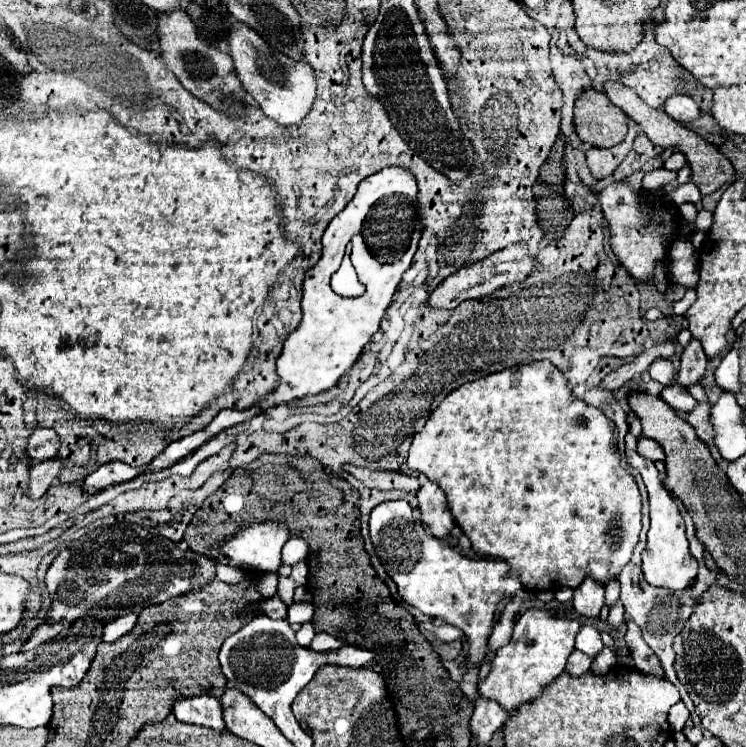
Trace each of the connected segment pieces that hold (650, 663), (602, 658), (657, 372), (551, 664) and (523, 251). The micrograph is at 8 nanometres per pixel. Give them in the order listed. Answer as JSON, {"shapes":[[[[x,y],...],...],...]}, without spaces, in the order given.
{"shapes":[[[[626,618],[626,646],[630,650],[630,656],[634,660],[634,666],[644,672],[644,674],[654,674],[654,676],[662,676],[660,670],[660,660],[656,656],[652,656],[652,650],[646,646],[646,642],[640,636],[640,628],[632,618]]],[[[604,646],[602,654],[594,658],[590,672],[592,672],[592,674],[606,674],[612,666],[616,666],[616,654],[614,654],[610,648]]],[[[656,360],[648,372],[650,372],[652,380],[656,380],[664,386],[670,386],[674,382],[674,366],[670,360]]],[[[546,608],[526,610],[514,626],[512,640],[496,650],[494,658],[490,660],[488,676],[478,682],[480,696],[496,700],[500,706],[504,706],[508,716],[514,716],[522,704],[540,698],[544,688],[562,674],[566,658],[574,650],[578,630],[580,624],[576,620],[554,618]]],[[[514,242],[494,254],[490,254],[488,258],[472,264],[472,266],[466,266],[458,272],[454,272],[452,276],[448,276],[430,296],[428,304],[434,306],[434,308],[444,308],[444,310],[450,310],[450,308],[456,308],[460,302],[464,300],[470,300],[470,298],[484,298],[484,296],[492,296],[498,288],[502,286],[510,286],[514,282],[524,282],[532,270],[536,268],[538,260],[532,258],[528,254],[528,244],[526,242]]]]}

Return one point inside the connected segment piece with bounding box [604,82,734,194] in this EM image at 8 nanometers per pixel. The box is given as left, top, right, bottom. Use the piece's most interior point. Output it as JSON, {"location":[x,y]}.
{"location":[710,170]}

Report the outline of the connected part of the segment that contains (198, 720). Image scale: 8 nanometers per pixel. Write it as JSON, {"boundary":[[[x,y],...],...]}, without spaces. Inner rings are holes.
{"boundary":[[[204,692],[192,698],[178,698],[172,716],[184,724],[204,726],[212,730],[224,730],[224,716],[222,716],[222,704],[212,694]]]}

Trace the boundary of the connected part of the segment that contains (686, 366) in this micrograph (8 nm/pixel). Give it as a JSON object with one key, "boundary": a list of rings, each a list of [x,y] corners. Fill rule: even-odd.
{"boundary":[[[692,338],[692,342],[682,352],[682,362],[680,362],[680,370],[678,370],[678,384],[686,386],[686,388],[692,384],[698,384],[706,372],[706,364],[708,364],[708,358],[706,358],[700,342],[696,342]]]}

